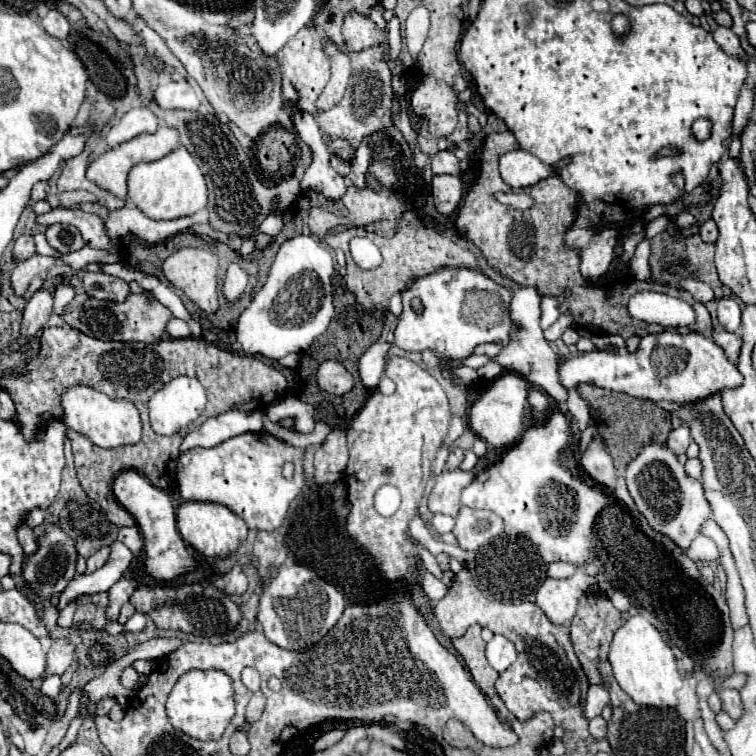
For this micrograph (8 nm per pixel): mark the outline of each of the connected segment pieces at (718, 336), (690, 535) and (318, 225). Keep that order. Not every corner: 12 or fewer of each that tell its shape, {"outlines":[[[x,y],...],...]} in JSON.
{"outlines":[[[717,322],[713,340],[725,350],[731,362],[739,360],[743,340]],[[645,444],[625,480],[649,524],[687,550],[711,516],[677,454]],[[321,208],[309,214],[309,228],[317,236],[341,224],[339,216]]]}

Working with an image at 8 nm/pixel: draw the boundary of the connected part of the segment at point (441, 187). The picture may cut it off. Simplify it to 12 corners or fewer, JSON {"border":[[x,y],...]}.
{"border":[[433,178],[435,208],[449,216],[461,200],[461,178]]}

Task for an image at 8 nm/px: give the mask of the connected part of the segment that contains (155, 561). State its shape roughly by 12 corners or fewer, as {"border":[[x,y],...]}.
{"border":[[121,472],[113,492],[145,538],[143,568],[173,580],[195,568],[163,490]]}

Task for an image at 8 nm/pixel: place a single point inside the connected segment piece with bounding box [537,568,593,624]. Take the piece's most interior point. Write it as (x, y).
(558, 599)

